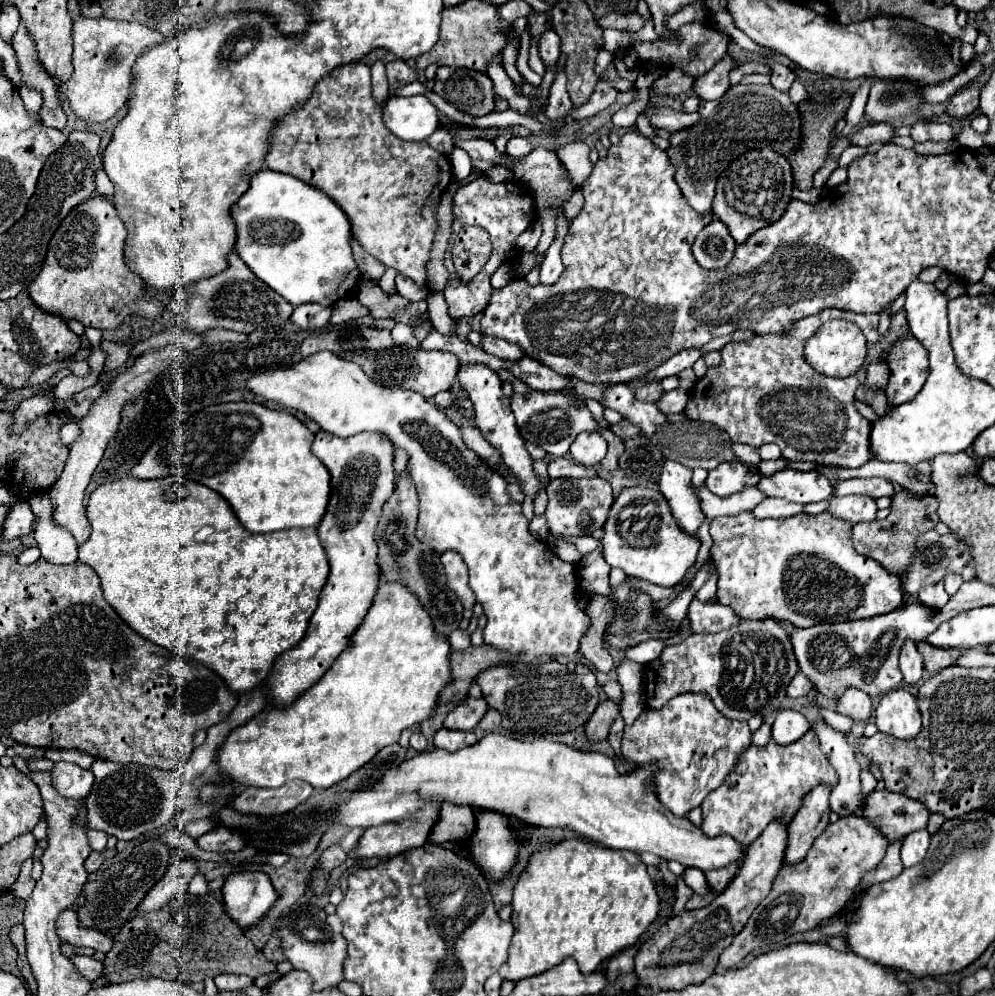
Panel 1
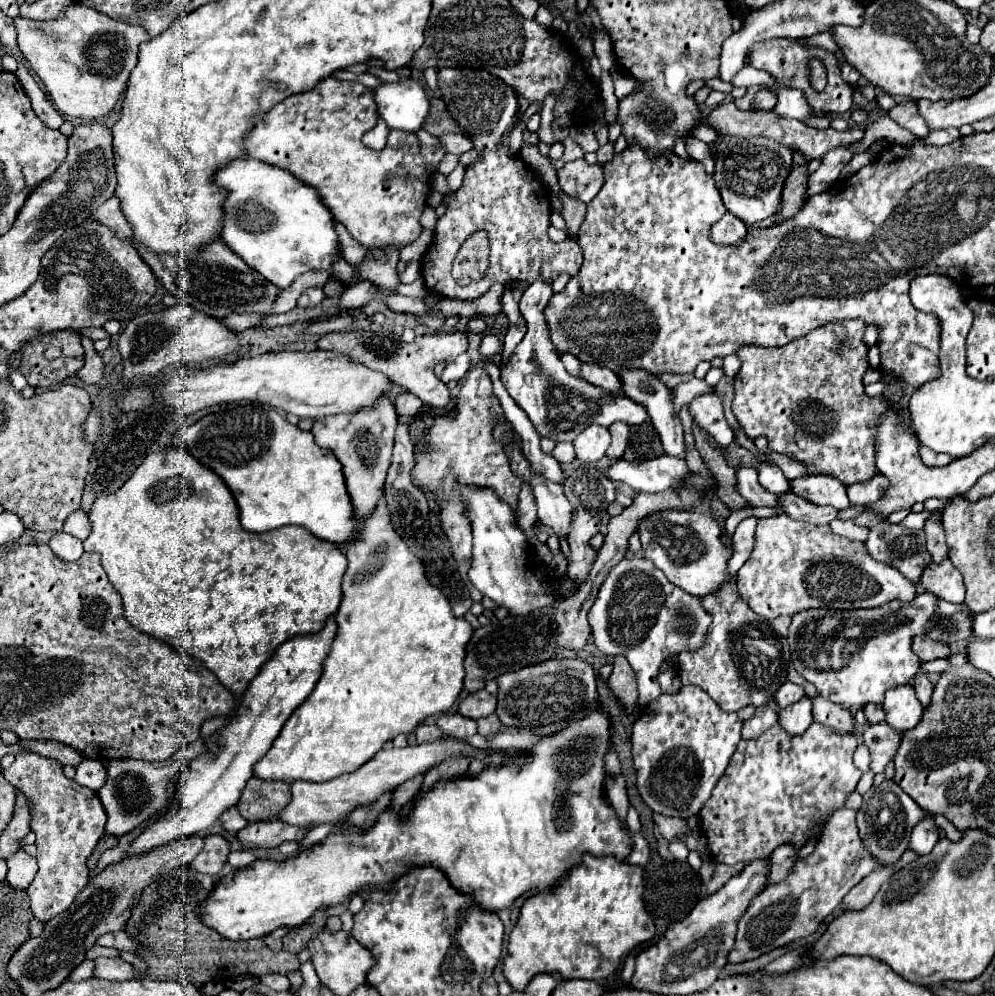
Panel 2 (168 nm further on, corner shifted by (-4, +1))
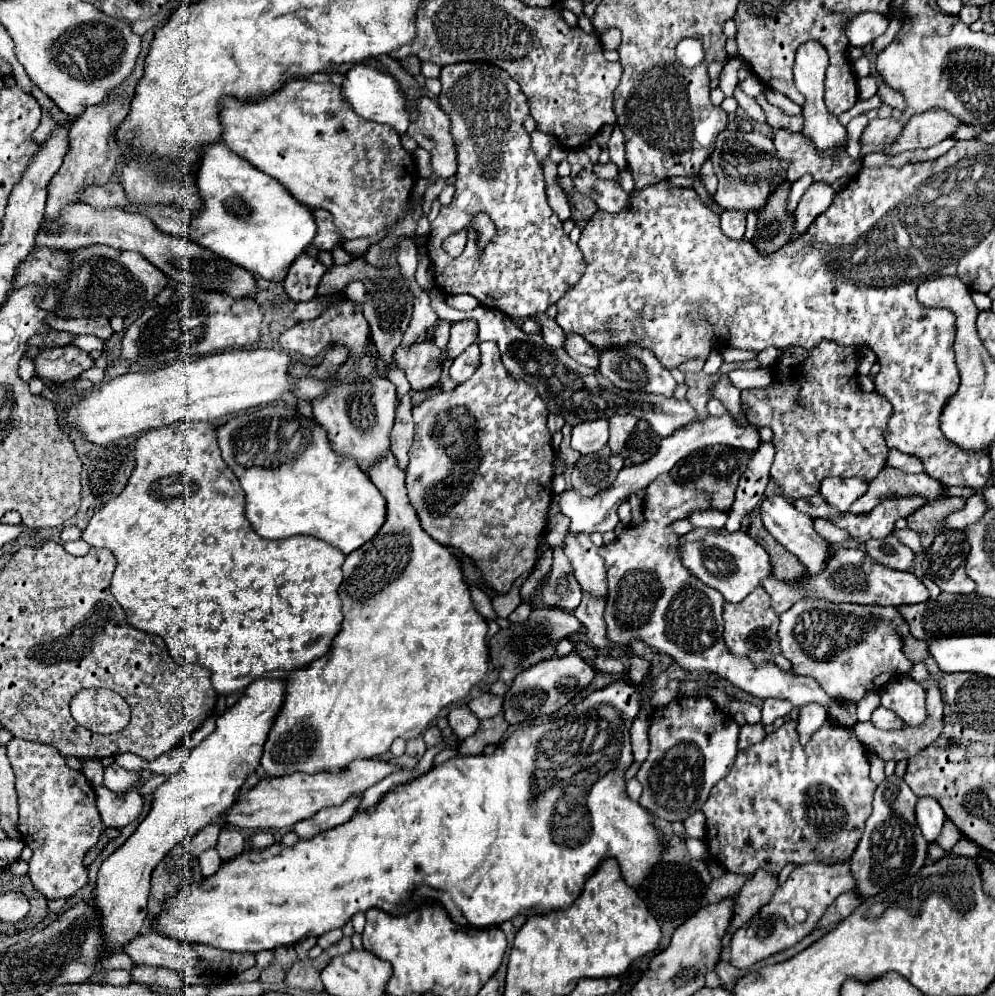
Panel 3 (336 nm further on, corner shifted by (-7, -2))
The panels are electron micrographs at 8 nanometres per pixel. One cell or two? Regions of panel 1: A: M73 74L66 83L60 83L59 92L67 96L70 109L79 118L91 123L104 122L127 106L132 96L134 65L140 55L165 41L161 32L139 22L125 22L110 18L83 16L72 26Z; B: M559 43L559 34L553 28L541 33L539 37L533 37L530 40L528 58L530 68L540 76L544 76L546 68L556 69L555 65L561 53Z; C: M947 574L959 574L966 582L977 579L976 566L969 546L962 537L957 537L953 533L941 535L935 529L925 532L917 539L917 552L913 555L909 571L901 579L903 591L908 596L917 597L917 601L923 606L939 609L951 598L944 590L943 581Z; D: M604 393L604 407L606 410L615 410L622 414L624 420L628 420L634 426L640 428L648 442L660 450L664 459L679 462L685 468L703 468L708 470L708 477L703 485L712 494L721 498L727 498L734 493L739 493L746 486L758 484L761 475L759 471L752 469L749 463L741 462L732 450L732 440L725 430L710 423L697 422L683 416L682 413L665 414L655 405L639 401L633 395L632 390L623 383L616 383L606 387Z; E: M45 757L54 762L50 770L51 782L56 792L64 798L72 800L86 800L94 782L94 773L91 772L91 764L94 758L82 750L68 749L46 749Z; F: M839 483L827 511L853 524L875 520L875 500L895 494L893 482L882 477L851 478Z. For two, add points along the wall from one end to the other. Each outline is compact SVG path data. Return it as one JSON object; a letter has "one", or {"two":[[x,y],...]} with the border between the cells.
{"A":"one","B":{"two":[[537,37],[537,53],[547,67]]},"C":{"two":[[942,581],[926,584],[919,590],[917,596]]},"D":{"two":[[738,461],[723,461],[708,471]]},"E":{"two":[[54,763],[64,760],[90,769]]},"F":{"two":[[835,495],[862,494],[874,500]]}}

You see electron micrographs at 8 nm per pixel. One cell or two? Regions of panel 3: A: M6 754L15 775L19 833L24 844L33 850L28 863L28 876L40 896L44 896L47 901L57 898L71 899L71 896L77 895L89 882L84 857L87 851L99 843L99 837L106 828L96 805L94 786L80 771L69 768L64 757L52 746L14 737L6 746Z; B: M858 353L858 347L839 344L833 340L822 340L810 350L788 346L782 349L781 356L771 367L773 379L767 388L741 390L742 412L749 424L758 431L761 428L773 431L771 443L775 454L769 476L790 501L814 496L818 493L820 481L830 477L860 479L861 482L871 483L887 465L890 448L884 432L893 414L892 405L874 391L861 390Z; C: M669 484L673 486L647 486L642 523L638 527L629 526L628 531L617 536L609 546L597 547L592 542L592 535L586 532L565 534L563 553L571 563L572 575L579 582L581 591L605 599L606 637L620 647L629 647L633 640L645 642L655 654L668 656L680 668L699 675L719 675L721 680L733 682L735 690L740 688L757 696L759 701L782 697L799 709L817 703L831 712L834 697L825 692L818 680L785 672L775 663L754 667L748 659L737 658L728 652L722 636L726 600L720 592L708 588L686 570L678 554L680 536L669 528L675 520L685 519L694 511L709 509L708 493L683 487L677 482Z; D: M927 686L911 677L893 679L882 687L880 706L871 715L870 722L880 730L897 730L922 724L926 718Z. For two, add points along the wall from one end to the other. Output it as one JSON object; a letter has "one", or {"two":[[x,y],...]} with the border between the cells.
{"A":"one","B":"one","C":{"two":[[599,547],[597,553],[603,560],[603,567],[605,569],[607,589],[605,599]]},"D":{"two":[[880,706],[883,705],[890,709],[905,726]]}}

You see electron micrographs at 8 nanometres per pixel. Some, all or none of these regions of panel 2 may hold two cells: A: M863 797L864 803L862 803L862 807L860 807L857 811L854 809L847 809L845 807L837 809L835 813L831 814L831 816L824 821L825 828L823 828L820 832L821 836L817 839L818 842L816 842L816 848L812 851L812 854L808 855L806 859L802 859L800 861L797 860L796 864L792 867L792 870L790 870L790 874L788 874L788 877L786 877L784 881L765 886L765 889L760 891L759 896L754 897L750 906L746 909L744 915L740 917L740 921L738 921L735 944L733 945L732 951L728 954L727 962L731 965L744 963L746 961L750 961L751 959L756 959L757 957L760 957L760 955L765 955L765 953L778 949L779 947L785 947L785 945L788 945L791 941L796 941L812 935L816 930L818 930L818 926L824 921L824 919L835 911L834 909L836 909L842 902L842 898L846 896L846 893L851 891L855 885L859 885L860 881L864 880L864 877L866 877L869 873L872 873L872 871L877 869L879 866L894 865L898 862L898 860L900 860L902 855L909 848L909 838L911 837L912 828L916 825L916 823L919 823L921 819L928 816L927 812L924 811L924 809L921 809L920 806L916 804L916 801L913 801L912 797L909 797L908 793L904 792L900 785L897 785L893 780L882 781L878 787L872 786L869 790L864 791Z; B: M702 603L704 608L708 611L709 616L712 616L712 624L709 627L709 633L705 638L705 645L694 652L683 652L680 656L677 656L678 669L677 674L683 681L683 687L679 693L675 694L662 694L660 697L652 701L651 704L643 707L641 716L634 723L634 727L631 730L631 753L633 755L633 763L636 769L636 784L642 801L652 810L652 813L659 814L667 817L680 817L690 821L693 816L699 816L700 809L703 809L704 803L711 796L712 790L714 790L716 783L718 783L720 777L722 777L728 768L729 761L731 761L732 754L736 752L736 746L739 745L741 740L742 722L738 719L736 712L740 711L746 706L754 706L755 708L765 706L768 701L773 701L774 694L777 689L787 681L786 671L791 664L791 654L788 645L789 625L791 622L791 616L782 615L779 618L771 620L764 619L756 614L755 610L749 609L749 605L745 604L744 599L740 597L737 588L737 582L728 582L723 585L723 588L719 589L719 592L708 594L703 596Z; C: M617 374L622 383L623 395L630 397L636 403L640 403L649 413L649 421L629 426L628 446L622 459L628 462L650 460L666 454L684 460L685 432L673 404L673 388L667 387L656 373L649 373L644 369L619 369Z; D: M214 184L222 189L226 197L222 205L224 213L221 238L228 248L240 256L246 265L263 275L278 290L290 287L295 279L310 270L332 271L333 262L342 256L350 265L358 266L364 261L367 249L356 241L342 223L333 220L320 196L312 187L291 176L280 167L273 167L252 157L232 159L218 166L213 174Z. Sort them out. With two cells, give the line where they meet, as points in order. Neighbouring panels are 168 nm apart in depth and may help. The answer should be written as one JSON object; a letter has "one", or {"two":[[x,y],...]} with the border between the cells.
{"A":{"two":[[857,811],[856,827],[859,839],[878,866]]},"B":{"two":[[683,685],[689,683],[696,684],[723,710],[735,712]]},"C":{"two":[[649,420],[659,437],[665,453]]},"D":{"two":[[333,220],[332,226],[337,237],[340,256]]}}

